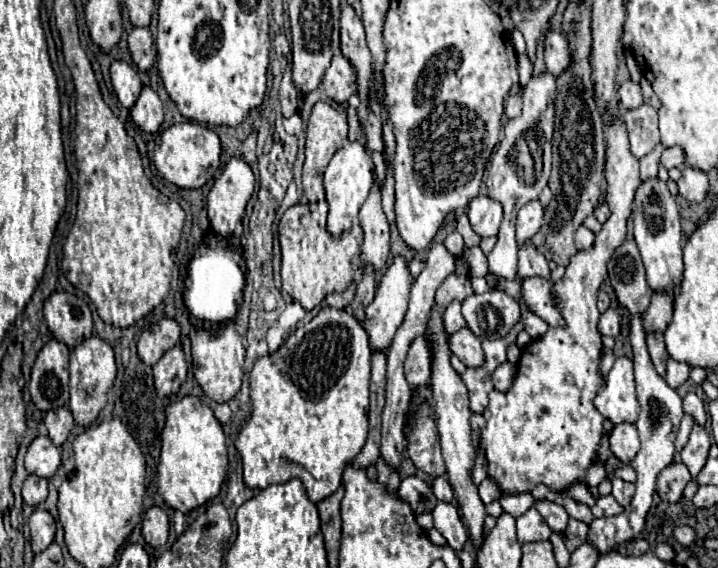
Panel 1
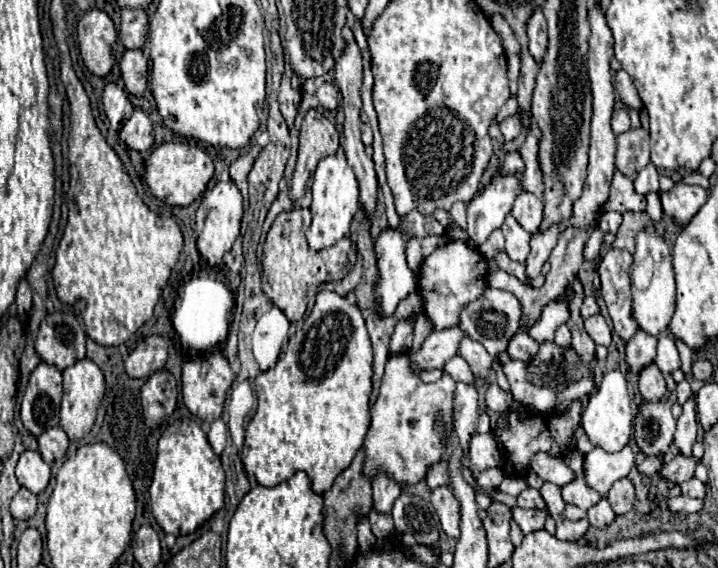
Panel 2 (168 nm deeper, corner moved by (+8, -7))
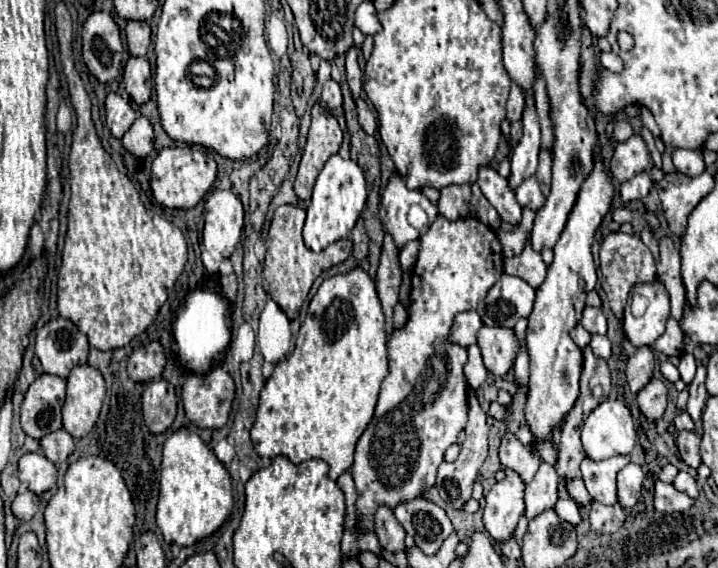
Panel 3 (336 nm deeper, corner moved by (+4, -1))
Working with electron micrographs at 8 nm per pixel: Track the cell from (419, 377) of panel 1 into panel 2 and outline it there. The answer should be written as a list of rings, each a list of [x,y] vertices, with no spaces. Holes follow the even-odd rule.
[[[450,327],[448,331],[432,331],[422,349],[410,355],[412,369],[416,373],[426,369],[442,369],[444,363],[458,353],[458,345],[464,337],[466,333],[460,327]]]

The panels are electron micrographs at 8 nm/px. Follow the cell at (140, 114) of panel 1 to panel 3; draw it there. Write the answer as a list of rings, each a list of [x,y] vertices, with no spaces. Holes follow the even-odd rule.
[[[144,115],[136,117],[132,127],[124,133],[122,145],[138,159],[142,159],[154,151],[154,131],[152,131],[148,117],[144,117]]]

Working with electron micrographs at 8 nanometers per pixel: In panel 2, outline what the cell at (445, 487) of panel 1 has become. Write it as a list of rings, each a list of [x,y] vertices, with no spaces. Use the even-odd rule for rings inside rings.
[[[440,459],[438,463],[434,463],[430,469],[428,469],[428,475],[426,475],[426,485],[432,489],[432,487],[440,487],[448,483],[448,461],[446,459]]]

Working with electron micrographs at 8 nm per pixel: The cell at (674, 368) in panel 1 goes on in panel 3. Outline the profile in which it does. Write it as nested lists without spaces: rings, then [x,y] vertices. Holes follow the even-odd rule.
[[[672,317],[668,319],[664,335],[660,335],[652,347],[666,357],[680,357],[680,353],[684,353],[684,333]]]

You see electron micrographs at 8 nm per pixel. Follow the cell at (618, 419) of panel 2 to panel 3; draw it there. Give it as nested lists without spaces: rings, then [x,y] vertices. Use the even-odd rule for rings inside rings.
[[[608,397],[586,419],[582,445],[590,459],[602,461],[612,455],[626,455],[636,443],[636,427],[624,401]]]

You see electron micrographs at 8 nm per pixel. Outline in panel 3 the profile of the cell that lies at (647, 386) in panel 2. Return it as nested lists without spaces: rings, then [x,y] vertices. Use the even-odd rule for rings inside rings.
[[[652,377],[644,389],[638,391],[640,411],[650,419],[660,419],[668,403],[668,387],[662,377]]]

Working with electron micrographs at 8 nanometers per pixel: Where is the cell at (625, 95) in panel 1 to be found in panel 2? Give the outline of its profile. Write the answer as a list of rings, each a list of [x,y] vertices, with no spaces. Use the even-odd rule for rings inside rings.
[[[616,109],[612,115],[612,131],[614,135],[626,133],[630,129],[630,117],[628,117],[628,109]]]

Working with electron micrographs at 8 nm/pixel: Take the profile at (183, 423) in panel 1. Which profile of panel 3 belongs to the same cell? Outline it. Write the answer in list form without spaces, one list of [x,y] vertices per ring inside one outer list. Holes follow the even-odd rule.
[[[182,427],[164,441],[160,497],[156,523],[166,541],[180,547],[192,545],[202,537],[212,535],[232,513],[232,483],[224,463],[218,461],[214,451],[198,437],[196,431]]]

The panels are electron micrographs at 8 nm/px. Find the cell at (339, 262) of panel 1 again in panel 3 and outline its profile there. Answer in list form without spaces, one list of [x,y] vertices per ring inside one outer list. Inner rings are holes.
[[[282,205],[276,209],[270,223],[270,233],[266,239],[266,259],[264,259],[264,279],[270,283],[270,297],[280,305],[280,309],[290,317],[298,317],[302,305],[308,299],[308,291],[322,271],[346,261],[352,253],[352,241],[340,239],[328,245],[324,251],[314,253],[302,241],[302,225],[306,219],[306,209],[296,205]]]

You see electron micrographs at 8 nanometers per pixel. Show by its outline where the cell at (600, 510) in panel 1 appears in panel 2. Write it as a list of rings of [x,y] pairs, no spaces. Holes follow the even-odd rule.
[[[606,499],[598,501],[596,505],[592,505],[588,509],[588,523],[592,527],[598,527],[598,529],[608,527],[614,521],[614,517],[616,517],[616,513],[612,511],[612,507],[610,507],[610,503]]]

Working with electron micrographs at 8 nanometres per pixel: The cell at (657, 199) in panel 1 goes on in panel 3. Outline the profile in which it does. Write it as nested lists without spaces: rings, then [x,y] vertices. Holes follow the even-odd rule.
[[[660,279],[650,283],[636,283],[632,289],[632,297],[642,295],[646,299],[646,311],[642,315],[634,315],[630,305],[624,311],[624,335],[632,341],[632,345],[652,345],[662,333],[664,325],[670,317],[670,297]]]

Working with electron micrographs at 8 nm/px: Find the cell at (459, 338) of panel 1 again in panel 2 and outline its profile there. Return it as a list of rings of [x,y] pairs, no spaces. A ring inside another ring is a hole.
[[[464,337],[462,343],[460,343],[460,351],[458,351],[470,365],[474,377],[478,379],[484,379],[490,375],[490,367],[494,363],[494,357],[484,349],[482,343],[470,339],[470,337]]]

